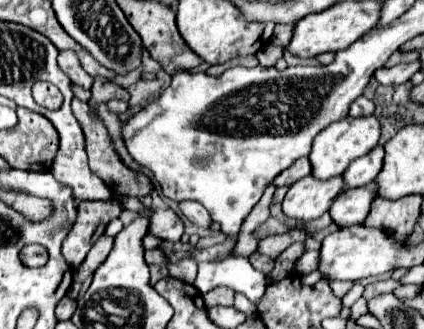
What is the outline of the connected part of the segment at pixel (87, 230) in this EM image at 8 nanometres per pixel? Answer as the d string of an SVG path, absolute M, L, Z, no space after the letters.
M82 201L78 205L78 217L72 231L62 243L62 255L70 267L78 267L88 255L90 247L100 235L104 235L106 225L122 213L116 201Z

